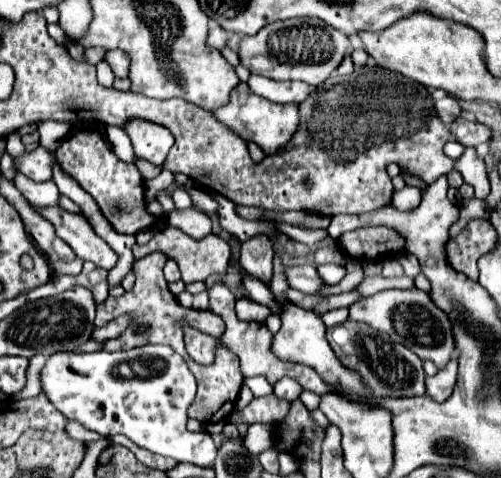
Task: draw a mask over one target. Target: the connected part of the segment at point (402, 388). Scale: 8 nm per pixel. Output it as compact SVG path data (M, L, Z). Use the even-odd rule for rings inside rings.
M347 320L339 326L333 326L327 330L327 340L339 356L339 362L345 368L351 368L363 376L363 384L375 392L375 396L383 398L411 398L425 394L425 372L423 362L419 356L415 356L409 348L405 348L399 342L393 342L389 334L371 328L363 322Z

